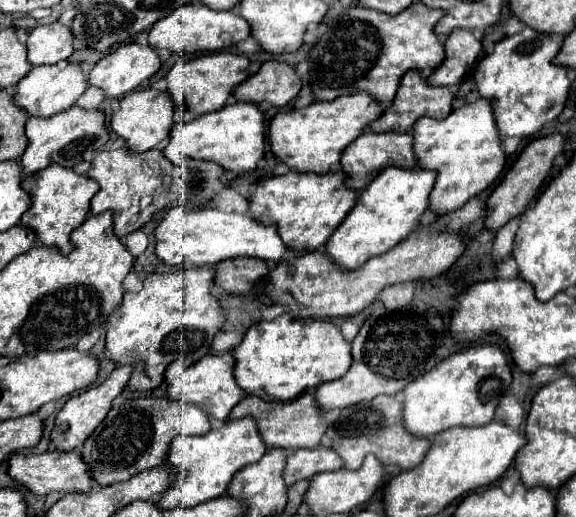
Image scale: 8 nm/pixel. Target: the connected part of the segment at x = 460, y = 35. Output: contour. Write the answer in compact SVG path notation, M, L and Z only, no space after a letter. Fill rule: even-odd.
M454 30L444 42L446 58L428 78L432 86L456 86L472 72L478 56L482 54L482 42L472 30Z

